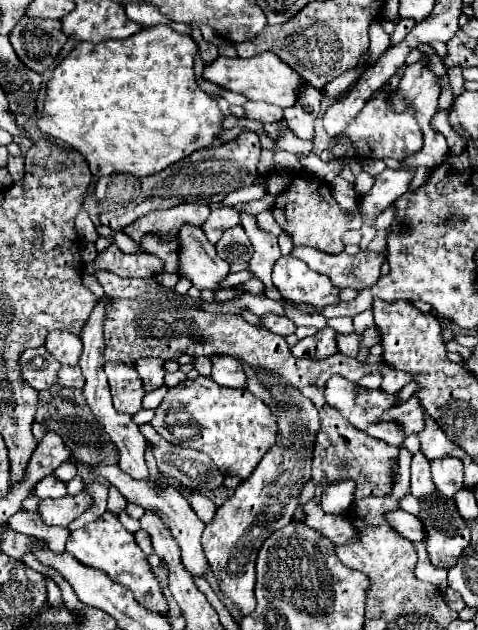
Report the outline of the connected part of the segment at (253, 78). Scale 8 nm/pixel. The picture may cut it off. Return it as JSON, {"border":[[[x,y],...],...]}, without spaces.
{"border":[[[262,52],[252,58],[218,56],[216,60],[204,64],[202,76],[204,76],[204,80],[208,80],[224,90],[244,94],[248,100],[262,100],[262,102],[268,102],[268,104],[274,104],[280,108],[288,108],[288,106],[292,106],[292,102],[296,102],[296,86],[300,86],[300,82],[302,82],[302,78],[272,52]]]}

